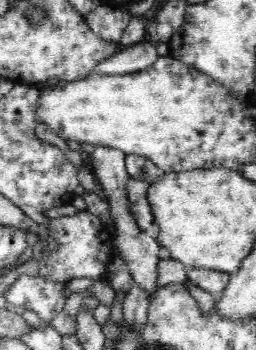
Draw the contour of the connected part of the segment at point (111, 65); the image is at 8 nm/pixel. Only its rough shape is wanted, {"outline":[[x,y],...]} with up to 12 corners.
{"outline":[[141,41],[105,59],[99,75],[129,75],[153,67],[155,43]]}

